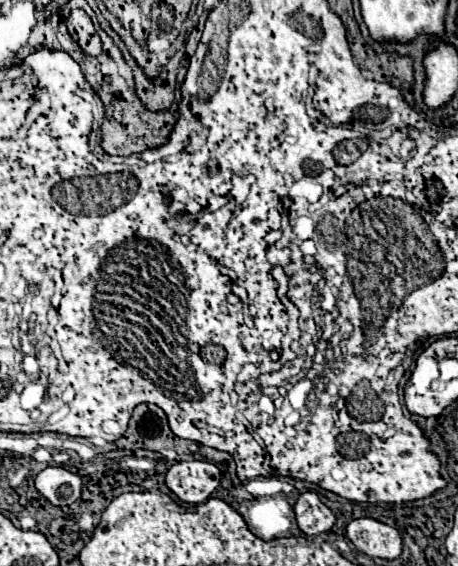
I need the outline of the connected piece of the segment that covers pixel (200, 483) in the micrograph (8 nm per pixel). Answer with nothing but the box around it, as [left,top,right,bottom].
[166,462,220,504]

